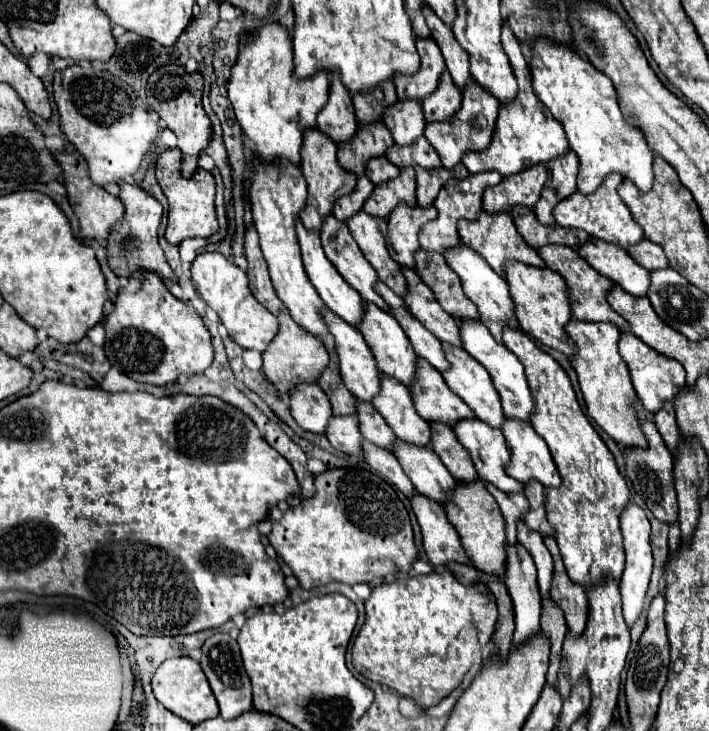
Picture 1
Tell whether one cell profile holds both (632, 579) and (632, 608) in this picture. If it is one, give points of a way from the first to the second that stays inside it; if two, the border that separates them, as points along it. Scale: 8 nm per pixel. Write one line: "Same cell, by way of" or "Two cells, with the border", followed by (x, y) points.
Same cell, by way of (630, 595)

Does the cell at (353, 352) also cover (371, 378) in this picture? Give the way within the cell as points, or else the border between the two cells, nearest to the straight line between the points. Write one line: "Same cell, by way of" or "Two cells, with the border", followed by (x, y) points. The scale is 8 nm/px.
Same cell, by way of (359, 367)

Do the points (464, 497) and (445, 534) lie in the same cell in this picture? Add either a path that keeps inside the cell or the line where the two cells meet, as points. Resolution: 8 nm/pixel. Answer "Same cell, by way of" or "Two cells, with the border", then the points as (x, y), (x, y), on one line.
Two cells, with the border (444, 507), (447, 518), (457, 529), (461, 537), (461, 544), (464, 544), (474, 567)

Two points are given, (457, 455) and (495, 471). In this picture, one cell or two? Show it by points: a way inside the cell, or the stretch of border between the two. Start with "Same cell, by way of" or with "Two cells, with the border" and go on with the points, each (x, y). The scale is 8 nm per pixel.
Two cells, with the border (453, 429), (457, 440), (471, 454), (475, 468), (482, 481)

